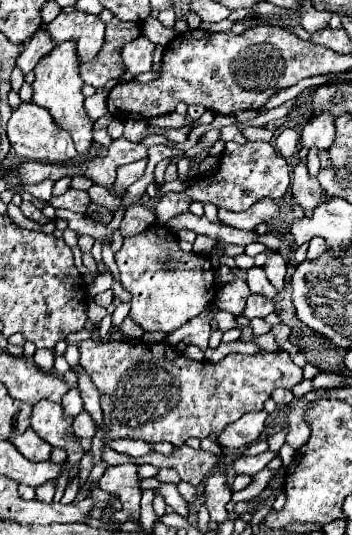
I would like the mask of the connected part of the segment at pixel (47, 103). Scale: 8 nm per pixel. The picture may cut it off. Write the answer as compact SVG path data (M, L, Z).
M63 41L59 43L51 53L47 53L43 57L43 61L39 61L39 65L35 65L35 81L33 81L33 103L45 107L51 115L53 121L67 129L75 141L75 147L79 153L87 153L89 145L93 143L93 121L89 119L89 115L83 109L83 79L79 77L79 59L77 59L77 47L75 41Z

